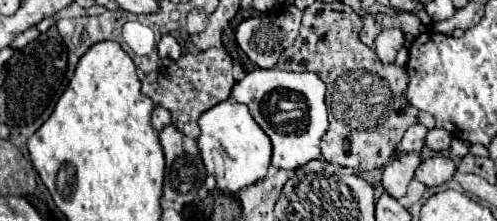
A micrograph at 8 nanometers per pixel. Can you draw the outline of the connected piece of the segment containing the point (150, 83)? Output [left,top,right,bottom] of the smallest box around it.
[142,49,234,139]

